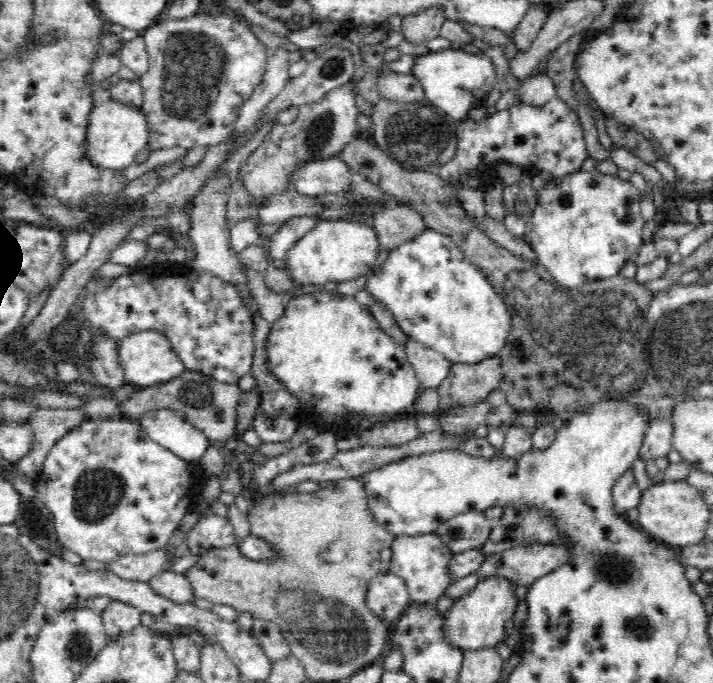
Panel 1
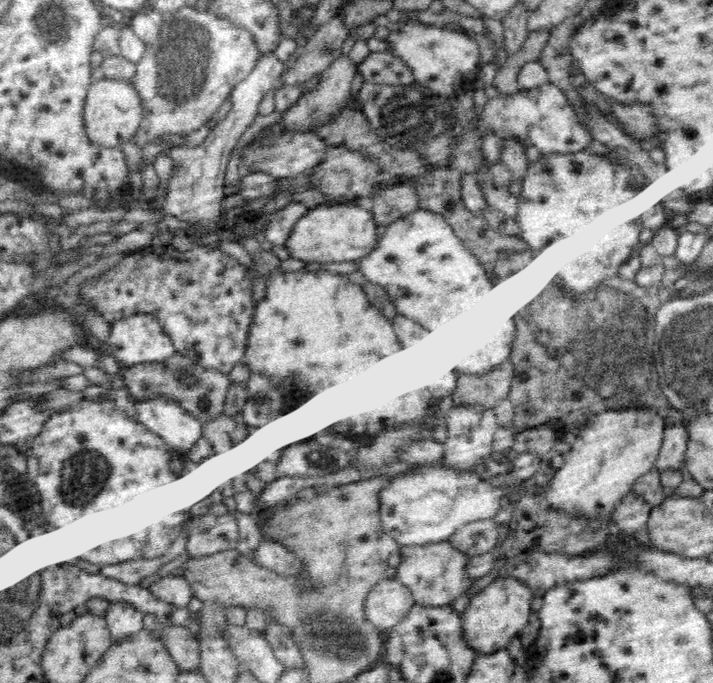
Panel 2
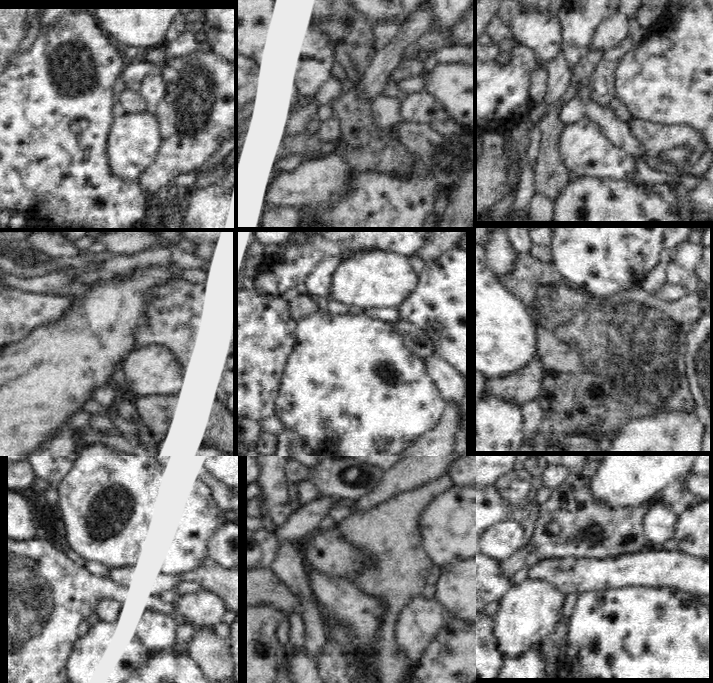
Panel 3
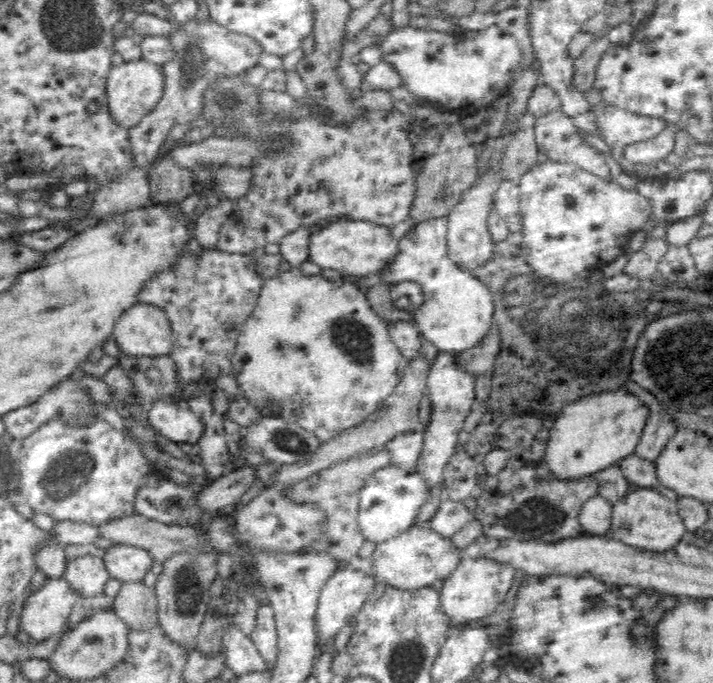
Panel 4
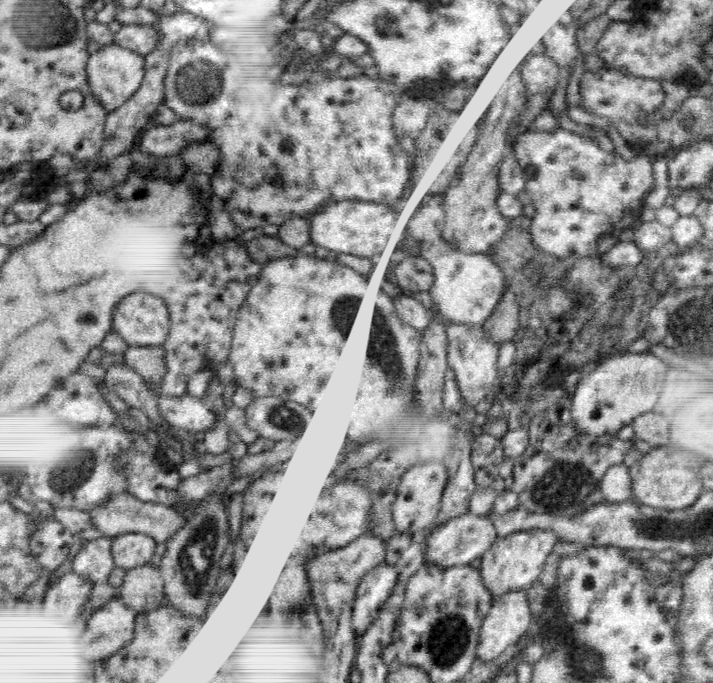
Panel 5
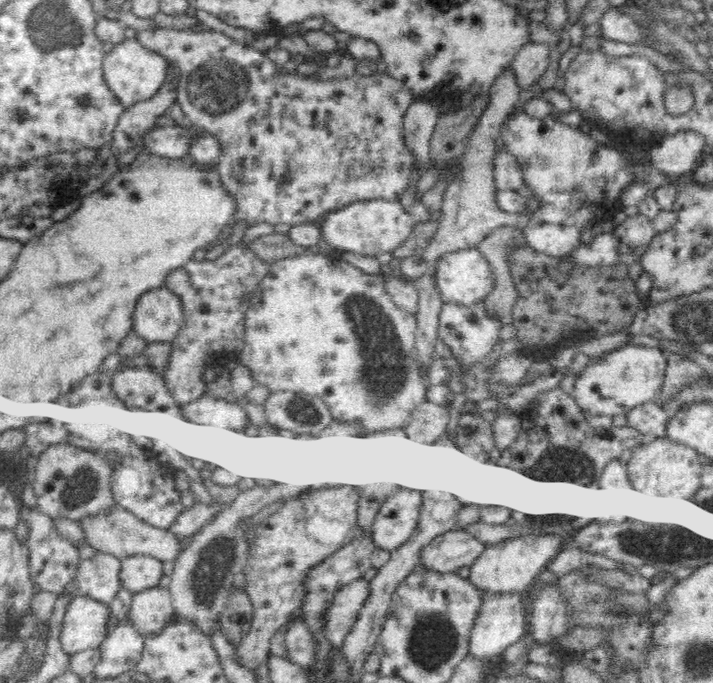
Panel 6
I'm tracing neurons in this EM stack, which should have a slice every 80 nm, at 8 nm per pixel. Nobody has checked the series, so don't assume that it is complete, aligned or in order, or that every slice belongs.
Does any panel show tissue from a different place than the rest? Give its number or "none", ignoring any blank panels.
none

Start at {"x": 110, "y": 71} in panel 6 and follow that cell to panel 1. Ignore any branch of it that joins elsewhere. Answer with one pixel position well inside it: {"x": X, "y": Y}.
{"x": 115, "y": 136}

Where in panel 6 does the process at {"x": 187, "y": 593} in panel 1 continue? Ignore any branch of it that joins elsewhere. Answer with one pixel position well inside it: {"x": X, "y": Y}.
{"x": 139, "y": 574}

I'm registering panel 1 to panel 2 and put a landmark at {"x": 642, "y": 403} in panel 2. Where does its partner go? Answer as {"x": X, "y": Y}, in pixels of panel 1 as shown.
{"x": 632, "y": 386}

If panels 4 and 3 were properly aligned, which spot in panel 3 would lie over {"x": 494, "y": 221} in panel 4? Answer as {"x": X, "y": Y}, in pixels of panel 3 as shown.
{"x": 522, "y": 232}

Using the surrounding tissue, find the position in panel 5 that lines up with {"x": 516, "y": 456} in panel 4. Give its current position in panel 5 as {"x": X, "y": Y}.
{"x": 539, "y": 434}

